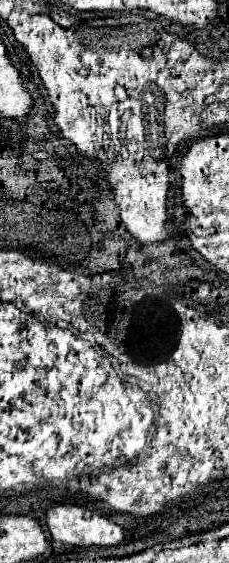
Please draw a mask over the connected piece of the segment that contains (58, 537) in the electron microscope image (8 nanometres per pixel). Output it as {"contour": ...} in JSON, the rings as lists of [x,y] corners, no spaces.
{"contour":[[[75,504],[53,506],[47,512],[47,528],[55,542],[71,546],[117,546],[125,538],[125,530],[97,510]]]}

